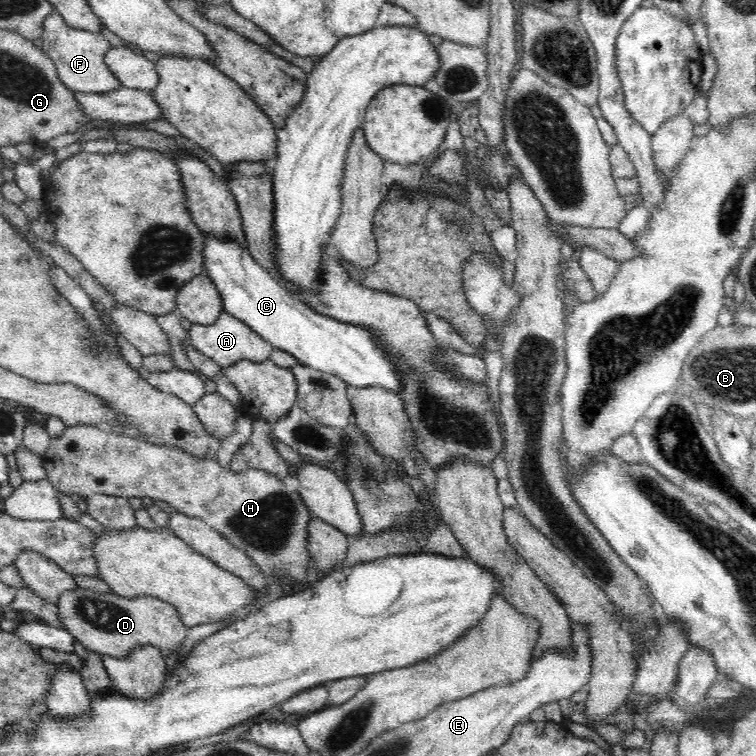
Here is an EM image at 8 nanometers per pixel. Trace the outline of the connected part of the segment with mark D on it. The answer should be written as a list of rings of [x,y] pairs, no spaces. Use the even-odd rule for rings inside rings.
[[[76,586],[74,591],[67,591],[56,604],[65,629],[88,650],[101,656],[127,658],[138,646],[155,646],[166,659],[172,653],[180,653],[182,644],[188,636],[188,627],[181,620],[180,613],[173,605],[150,596],[137,596],[136,599],[116,594],[100,594],[83,590]]]

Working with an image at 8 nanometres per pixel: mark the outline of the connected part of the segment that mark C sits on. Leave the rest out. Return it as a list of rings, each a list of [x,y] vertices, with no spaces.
[[[203,233],[206,240],[204,274],[214,283],[216,290],[220,293],[223,308],[228,314],[244,322],[275,349],[290,353],[300,365],[309,366],[326,374],[333,374],[352,387],[382,387],[400,396],[405,386],[402,383],[402,377],[392,365],[390,357],[384,353],[384,349],[376,343],[374,333],[368,327],[338,321],[314,311],[300,298],[296,298],[282,282],[274,279],[272,273],[268,273],[264,267],[260,266],[258,261],[252,257],[247,246],[241,246],[228,237],[218,238],[210,233]]]

